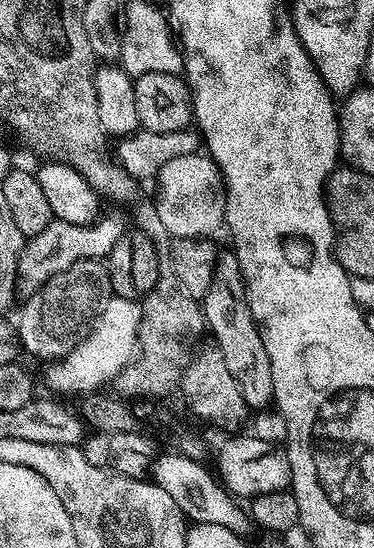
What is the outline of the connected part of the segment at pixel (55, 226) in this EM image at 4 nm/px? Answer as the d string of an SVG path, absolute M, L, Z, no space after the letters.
M113 211L102 214L94 223L83 225L71 225L62 219L53 219L45 229L37 236L30 238L21 248L21 256L17 262L17 285L16 290L22 291L22 296L34 295L41 286L56 280L64 271L72 272L74 268L85 261L101 261L115 249L115 241L127 229L127 219L119 212Z

